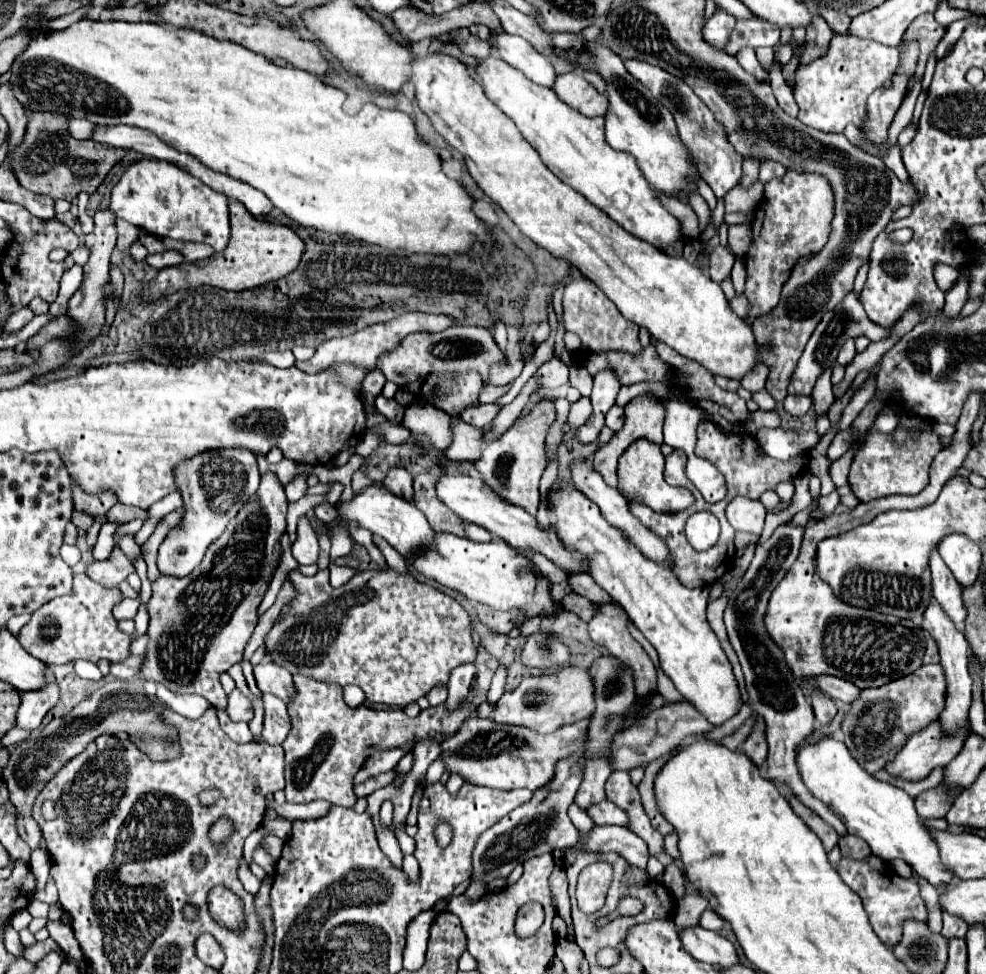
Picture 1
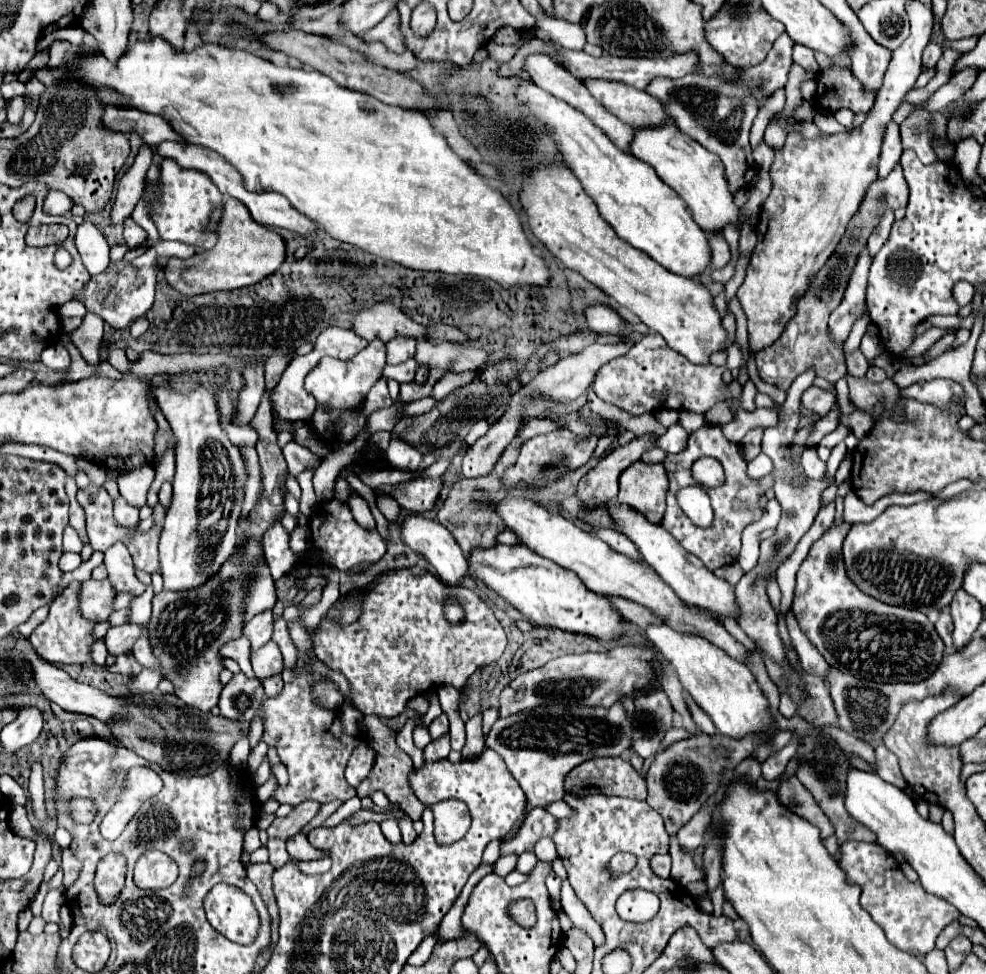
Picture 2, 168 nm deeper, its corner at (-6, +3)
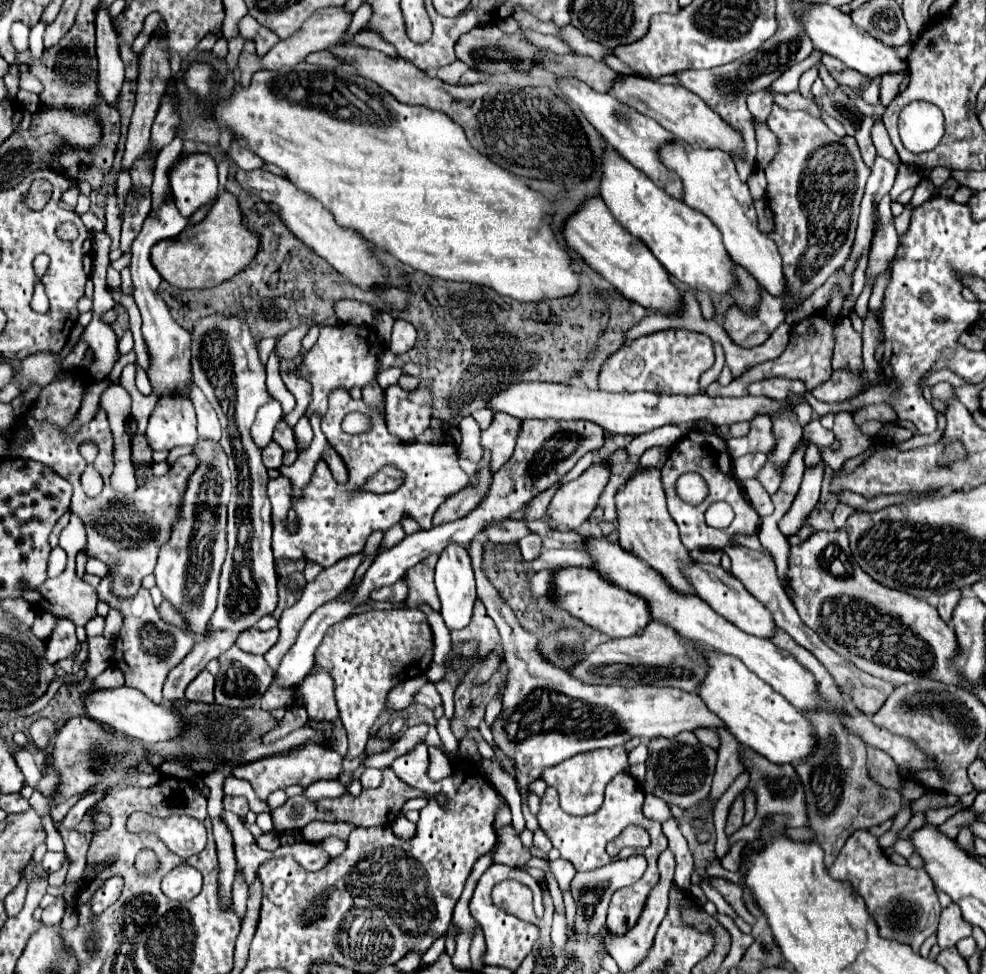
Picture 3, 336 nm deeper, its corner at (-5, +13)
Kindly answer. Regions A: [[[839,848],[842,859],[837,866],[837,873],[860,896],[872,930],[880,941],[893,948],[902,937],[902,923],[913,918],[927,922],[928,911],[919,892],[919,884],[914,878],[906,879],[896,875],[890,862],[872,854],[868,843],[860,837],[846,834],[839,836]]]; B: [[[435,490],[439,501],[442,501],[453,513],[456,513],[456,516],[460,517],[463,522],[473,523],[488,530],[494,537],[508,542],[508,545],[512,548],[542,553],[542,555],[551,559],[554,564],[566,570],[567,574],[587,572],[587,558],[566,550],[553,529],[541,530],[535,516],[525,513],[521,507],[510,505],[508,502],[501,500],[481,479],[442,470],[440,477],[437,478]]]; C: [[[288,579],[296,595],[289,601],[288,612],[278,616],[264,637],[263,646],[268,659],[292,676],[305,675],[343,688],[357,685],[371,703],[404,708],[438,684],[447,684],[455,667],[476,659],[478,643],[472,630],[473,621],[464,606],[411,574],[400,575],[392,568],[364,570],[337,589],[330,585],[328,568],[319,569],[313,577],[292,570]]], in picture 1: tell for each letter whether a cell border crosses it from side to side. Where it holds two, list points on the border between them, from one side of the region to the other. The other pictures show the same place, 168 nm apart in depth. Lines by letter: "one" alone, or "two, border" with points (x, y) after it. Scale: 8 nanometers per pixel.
A: two, border (873, 854), (863, 860), (842, 858)
B: one
C: one

